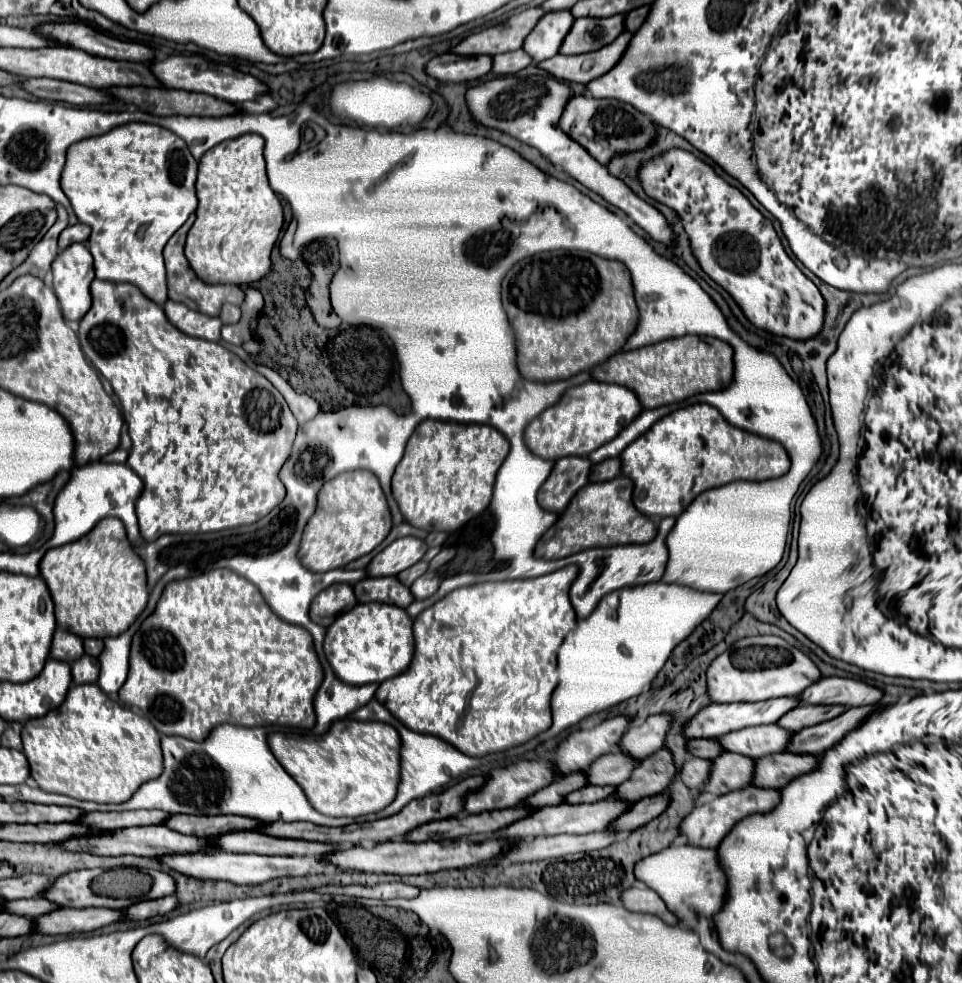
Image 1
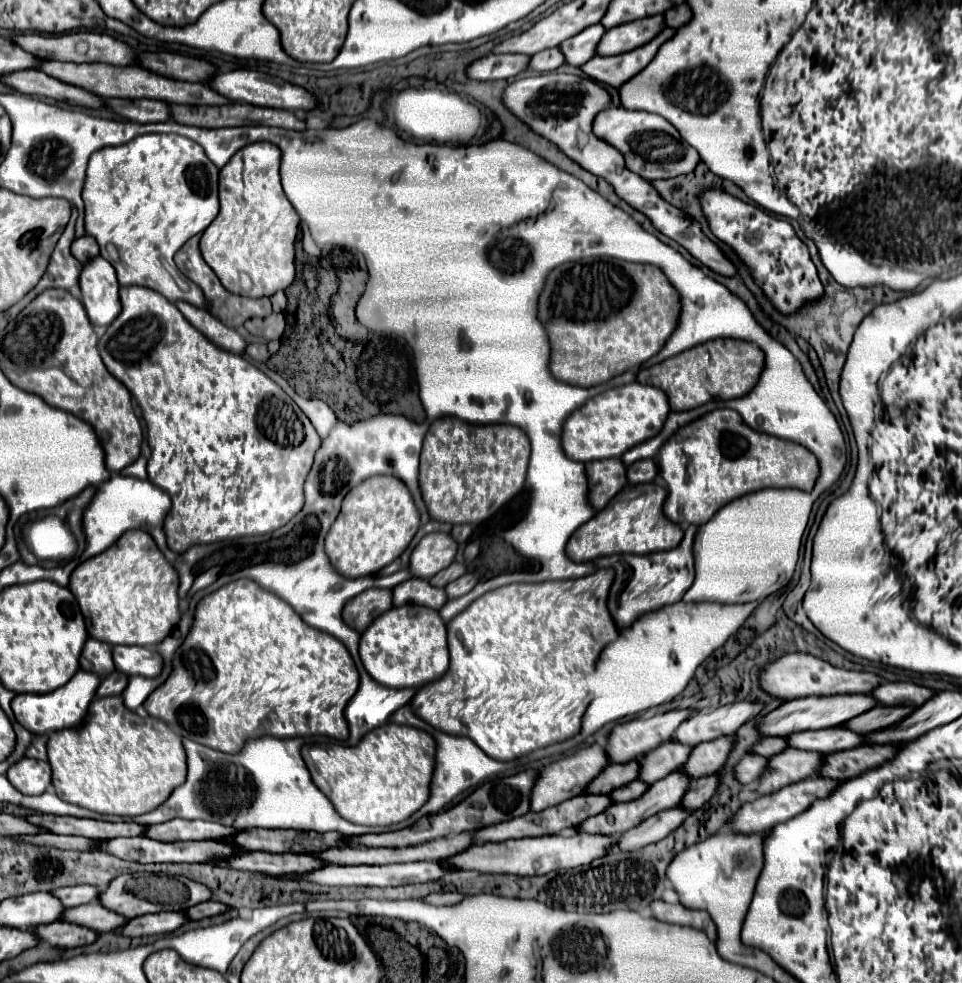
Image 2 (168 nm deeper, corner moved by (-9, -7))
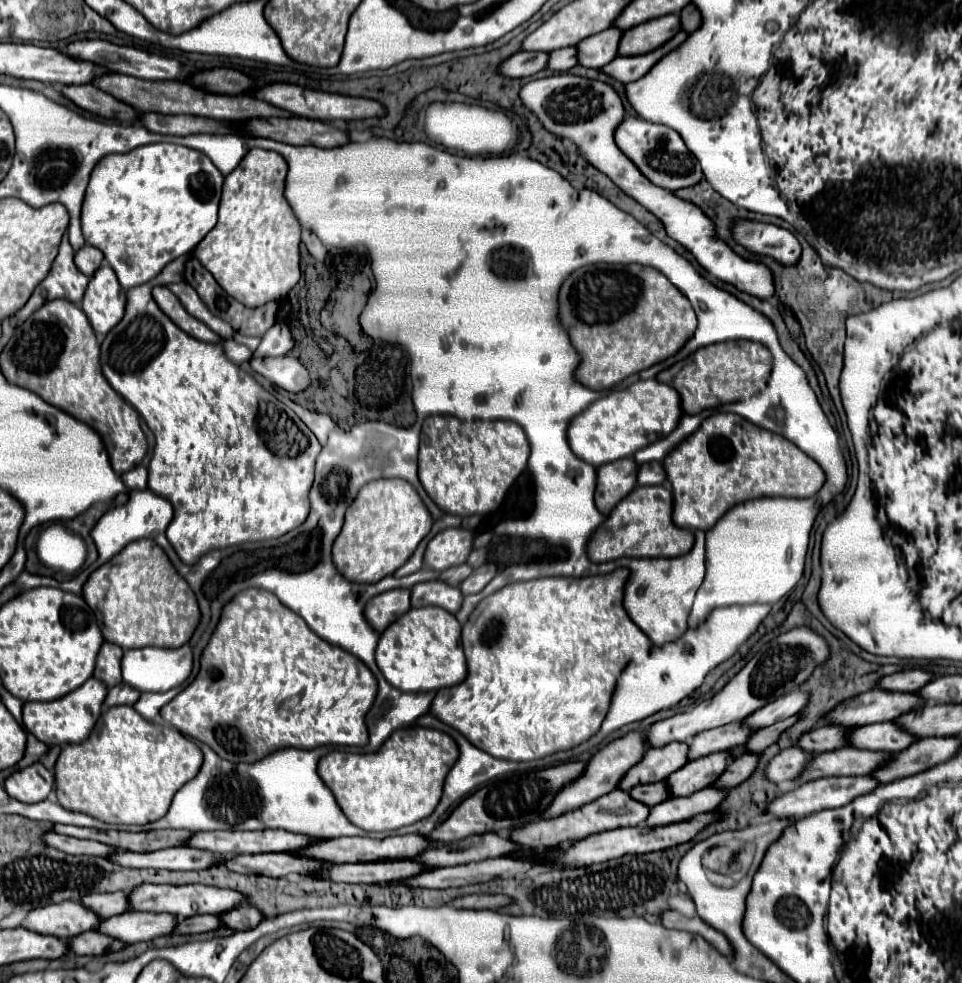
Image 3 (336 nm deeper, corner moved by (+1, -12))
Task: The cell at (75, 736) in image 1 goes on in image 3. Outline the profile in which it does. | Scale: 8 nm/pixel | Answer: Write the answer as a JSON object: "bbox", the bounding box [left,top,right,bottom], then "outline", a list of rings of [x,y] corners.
{"bbox":[56,707,202,825],"outline":[[[110,707],[98,729],[84,741],[66,745],[56,761],[56,795],[58,803],[68,811],[80,811],[106,823],[146,825],[162,819],[168,813],[174,793],[194,779],[202,767],[202,751],[196,743],[182,737],[178,729],[150,723],[134,707]]]}

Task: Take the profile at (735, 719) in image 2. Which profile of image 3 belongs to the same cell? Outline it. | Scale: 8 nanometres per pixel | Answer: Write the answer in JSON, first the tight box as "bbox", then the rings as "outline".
{"bbox":[744,689,810,727],"outline":[[[796,689],[772,703],[768,703],[766,707],[758,709],[756,713],[752,713],[744,723],[750,727],[768,727],[776,721],[788,719],[792,715],[798,715],[810,701],[810,693],[804,689]]]}

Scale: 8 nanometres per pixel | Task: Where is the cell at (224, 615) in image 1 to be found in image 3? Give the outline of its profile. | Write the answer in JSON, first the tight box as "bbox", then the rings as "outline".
{"bbox":[162,589,378,763],"outline":[[[246,589],[240,595],[236,595],[232,603],[228,603],[224,607],[224,613],[222,613],[222,619],[218,623],[218,629],[214,631],[214,635],[212,635],[212,639],[210,639],[210,643],[204,649],[204,655],[200,659],[200,673],[198,673],[198,677],[174,701],[170,701],[166,707],[162,707],[162,717],[166,721],[170,721],[182,735],[210,745],[226,761],[232,761],[232,763],[256,763],[256,761],[268,757],[270,753],[274,753],[278,749],[286,749],[286,747],[314,749],[314,747],[322,747],[322,745],[360,745],[360,747],[366,745],[368,743],[366,713],[374,705],[376,693],[378,693],[378,681],[376,681],[374,673],[358,657],[354,657],[354,661],[352,661],[352,655],[348,651],[340,649],[336,645],[330,645],[322,637],[318,637],[306,625],[306,621],[300,615],[296,615],[286,605],[282,605],[280,599],[276,595],[272,595],[270,591]]]}

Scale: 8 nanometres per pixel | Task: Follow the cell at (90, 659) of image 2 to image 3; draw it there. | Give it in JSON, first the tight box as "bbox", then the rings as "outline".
{"bbox":[94,643,124,687],"outline":[[[104,643],[100,653],[98,653],[98,663],[96,663],[94,677],[100,679],[102,683],[106,683],[108,687],[114,687],[114,685],[122,683],[122,669],[120,669],[122,655],[124,655],[122,647],[118,647],[114,643]]]}

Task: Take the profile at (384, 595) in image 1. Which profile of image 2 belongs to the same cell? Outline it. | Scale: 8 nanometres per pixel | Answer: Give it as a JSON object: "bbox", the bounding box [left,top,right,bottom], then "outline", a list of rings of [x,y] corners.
{"bbox":[392,578,446,610],"outline":[[[410,578],[406,582],[400,582],[392,588],[392,604],[404,606],[404,604],[418,604],[438,610],[446,602],[446,594],[442,588],[430,586],[422,578]]]}

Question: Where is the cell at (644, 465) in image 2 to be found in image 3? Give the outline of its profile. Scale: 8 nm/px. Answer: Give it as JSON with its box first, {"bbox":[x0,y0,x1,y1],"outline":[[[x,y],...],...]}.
{"bbox":[638,463,666,485],"outline":[[[644,463],[640,465],[638,485],[660,485],[666,481],[666,471],[662,463]]]}

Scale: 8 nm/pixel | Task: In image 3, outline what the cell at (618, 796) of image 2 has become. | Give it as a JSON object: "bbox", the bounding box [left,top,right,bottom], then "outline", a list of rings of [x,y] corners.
{"bbox":[630,781,670,805],"outline":[[[666,781],[662,783],[648,783],[648,785],[638,785],[634,789],[630,789],[630,795],[634,795],[636,801],[644,803],[644,805],[658,805],[666,799],[670,799],[670,791]]]}

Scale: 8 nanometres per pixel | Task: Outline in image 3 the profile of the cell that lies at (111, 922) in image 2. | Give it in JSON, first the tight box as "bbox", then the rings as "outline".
{"bbox":[100,911,178,945],"outline":[[[128,911],[124,915],[108,917],[100,925],[102,933],[120,939],[128,945],[138,941],[150,941],[156,937],[168,937],[178,927],[176,915],[166,913],[142,913],[142,911]]]}

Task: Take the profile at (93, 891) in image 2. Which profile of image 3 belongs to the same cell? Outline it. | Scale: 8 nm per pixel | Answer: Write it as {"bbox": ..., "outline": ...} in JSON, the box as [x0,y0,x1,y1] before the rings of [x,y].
{"bbox":[82,891,130,917],"outline":[[[116,891],[116,893],[96,893],[82,897],[82,905],[94,909],[102,917],[114,917],[130,911],[128,905],[128,893]]]}

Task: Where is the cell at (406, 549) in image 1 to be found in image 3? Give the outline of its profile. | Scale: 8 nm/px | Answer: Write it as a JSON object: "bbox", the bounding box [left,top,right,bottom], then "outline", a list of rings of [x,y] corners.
{"bbox":[424,527,474,571],"outline":[[[450,527],[438,533],[428,543],[424,565],[434,571],[444,571],[454,565],[462,565],[472,553],[472,543],[474,543],[474,531],[468,531],[462,527],[456,527],[456,529]]]}

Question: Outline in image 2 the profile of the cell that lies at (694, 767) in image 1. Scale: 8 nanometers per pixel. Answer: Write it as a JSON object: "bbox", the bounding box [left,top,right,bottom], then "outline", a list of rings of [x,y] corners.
{"bbox":[734,754,766,802],"outline":[[[750,754],[750,756],[742,758],[742,760],[734,766],[734,778],[744,786],[744,790],[740,792],[740,800],[742,800],[742,802],[748,800],[750,788],[754,786],[756,778],[764,772],[764,762],[766,762],[766,758]]]}

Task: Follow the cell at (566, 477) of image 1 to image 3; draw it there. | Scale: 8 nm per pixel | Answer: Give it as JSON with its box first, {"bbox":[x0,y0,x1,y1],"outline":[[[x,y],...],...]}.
{"bbox":[596,459,638,515],"outline":[[[618,459],[598,467],[596,507],[608,515],[634,487],[638,477],[638,465],[634,459]]]}

